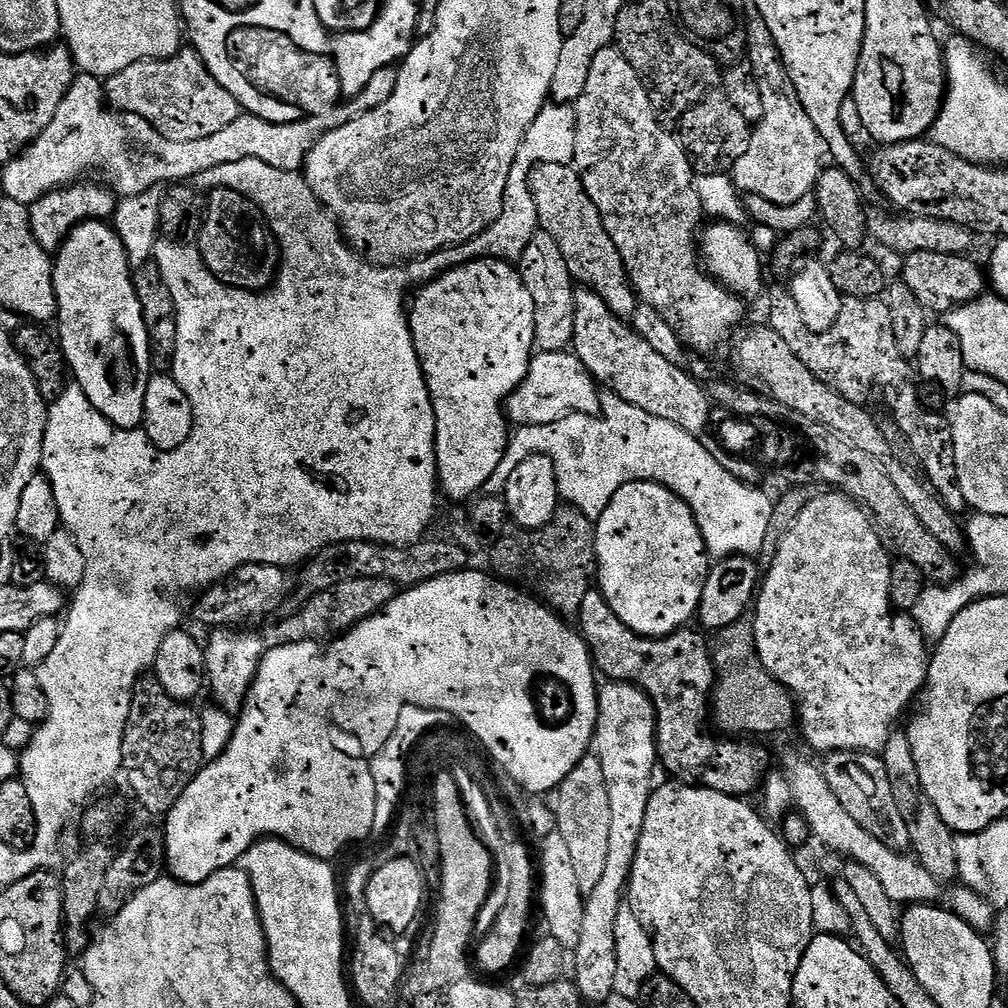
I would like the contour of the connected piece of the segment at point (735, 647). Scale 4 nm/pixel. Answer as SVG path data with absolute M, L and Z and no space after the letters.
M745 618L734 622L730 626L719 629L715 633L716 641L711 641L712 665L716 668L716 686L710 700L710 708L714 713L714 720L720 723L721 733L740 734L736 732L757 732L760 736L768 736L771 732L784 732L795 725L798 720L798 705L795 696L786 686L779 682L765 670L760 661L754 638L754 626L751 619Z

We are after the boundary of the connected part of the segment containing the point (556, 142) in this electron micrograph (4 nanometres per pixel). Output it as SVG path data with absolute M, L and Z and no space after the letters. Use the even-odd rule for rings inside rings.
M549 102L544 105L543 110L534 118L530 130L526 132L526 138L519 150L519 158L516 159L510 172L506 190L508 192L508 208L504 208L504 216L500 216L500 224L496 228L487 228L483 233L483 239L467 244L466 248L459 248L454 254L446 257L449 265L466 264L469 260L481 258L495 258L509 262L519 261L520 255L526 250L530 238L536 235L540 228L540 215L536 199L532 196L532 173L539 164L572 164L574 161L574 142L576 141L576 109L566 104Z

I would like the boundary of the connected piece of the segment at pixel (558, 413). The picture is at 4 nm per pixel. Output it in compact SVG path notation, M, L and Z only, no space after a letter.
M537 351L530 362L526 378L522 378L518 390L508 396L506 415L513 425L521 428L553 424L575 412L599 416L602 412L599 391L601 392L601 389L595 378L586 370L586 366L582 366L575 352Z

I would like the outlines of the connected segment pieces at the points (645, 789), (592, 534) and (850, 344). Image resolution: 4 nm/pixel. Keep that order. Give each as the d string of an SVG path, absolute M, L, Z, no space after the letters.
M608 680L599 685L598 718L594 737L594 755L602 764L605 786L610 796L610 847L602 878L584 902L582 934L576 956L577 990L589 1005L597 1006L615 993L614 973L618 970L618 954L614 950L614 922L626 900L628 879L634 866L638 842L642 838L642 822L646 822L646 806L654 791L652 771L658 768L656 755L656 708L652 699L634 684Z
M571 506L557 508L554 518L550 518L550 522L541 528L513 527L511 530L505 530L491 548L493 568L491 571L499 579L531 590L541 604L547 604L561 618L579 617L582 601L588 592L593 591L594 577L597 575L596 526L594 521L586 518L586 514L582 514L580 508Z
M843 297L838 320L826 336L836 345L824 352L824 369L818 372L820 379L828 381L828 385L836 388L842 398L850 398L850 402L855 404L867 405L868 399L877 392L884 399L885 406L892 411L891 419L900 427L902 434L906 434L912 447L911 455L920 459L919 467L928 483L951 512L963 513L966 505L962 486L958 486L951 419L940 412L931 412L920 401L913 365L911 368L908 365L911 364L909 357L903 356L898 350L898 338L894 338L894 322L883 299Z

